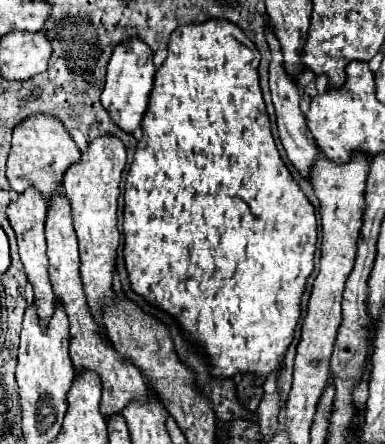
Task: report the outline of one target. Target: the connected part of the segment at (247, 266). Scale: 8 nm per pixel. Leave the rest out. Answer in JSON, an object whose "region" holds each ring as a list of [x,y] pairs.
{"region":[[[205,21],[199,25],[183,25],[173,31],[173,37],[169,39],[169,55],[165,63],[155,73],[153,67],[153,53],[151,49],[139,41],[131,39],[123,45],[117,45],[113,51],[113,57],[107,67],[107,81],[105,89],[101,93],[101,105],[109,111],[111,119],[117,127],[121,127],[125,133],[135,133],[141,127],[141,141],[135,151],[135,159],[131,163],[127,181],[125,181],[125,205],[123,205],[123,237],[125,237],[125,267],[131,281],[131,291],[141,295],[147,303],[159,307],[161,311],[169,313],[177,325],[187,335],[187,341],[201,349],[201,353],[207,357],[207,363],[211,367],[211,377],[229,379],[237,373],[245,375],[251,373],[255,379],[255,387],[261,387],[265,379],[271,373],[279,373],[283,367],[283,359],[287,353],[287,347],[293,341],[297,321],[301,317],[301,297],[305,293],[305,283],[309,275],[313,273],[313,255],[315,255],[315,243],[317,243],[317,221],[315,221],[315,209],[309,203],[309,199],[303,195],[299,185],[293,181],[289,169],[279,157],[279,151],[275,147],[273,135],[269,131],[269,117],[265,111],[263,95],[259,89],[259,51],[253,45],[251,39],[233,23],[229,21]]]}

